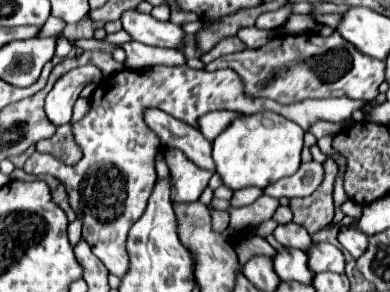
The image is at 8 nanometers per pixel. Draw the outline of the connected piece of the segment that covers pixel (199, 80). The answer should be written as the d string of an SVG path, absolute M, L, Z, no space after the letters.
M149 66L147 70L121 70L115 72L113 76L105 78L93 92L91 96L91 108L87 112L85 118L81 118L81 122L73 122L73 138L77 142L77 146L83 152L83 158L75 164L75 166L67 166L61 160L57 160L55 156L43 154L43 152L33 152L23 170L27 174L51 174L55 176L67 190L69 194L69 204L75 210L77 218L83 222L83 240L87 240L87 244L91 246L93 254L105 264L105 268L115 274L115 276L123 276L127 266L129 266L129 256L125 250L125 234L131 228L131 222L135 222L141 212L145 212L147 201L154 188L157 174L155 170L155 154L161 150L161 140L155 132L151 132L151 128L145 124L143 114L145 109L156 107L174 118L181 118L181 122L199 128L197 120L213 110L233 110L239 114L255 114L255 112L263 112L263 110L273 110L277 114L283 114L285 118L297 122L301 128L309 130L311 124L321 122L321 120L329 120L329 122L343 122L349 120L351 114L355 110L361 110L367 102L361 100L349 100L349 98L327 98L327 100L301 100L297 104L277 104L275 100L265 100L265 98L251 98L245 96L243 92L243 82L237 76L237 72L233 70L217 70L217 72L207 72L207 70L193 70L189 66Z

